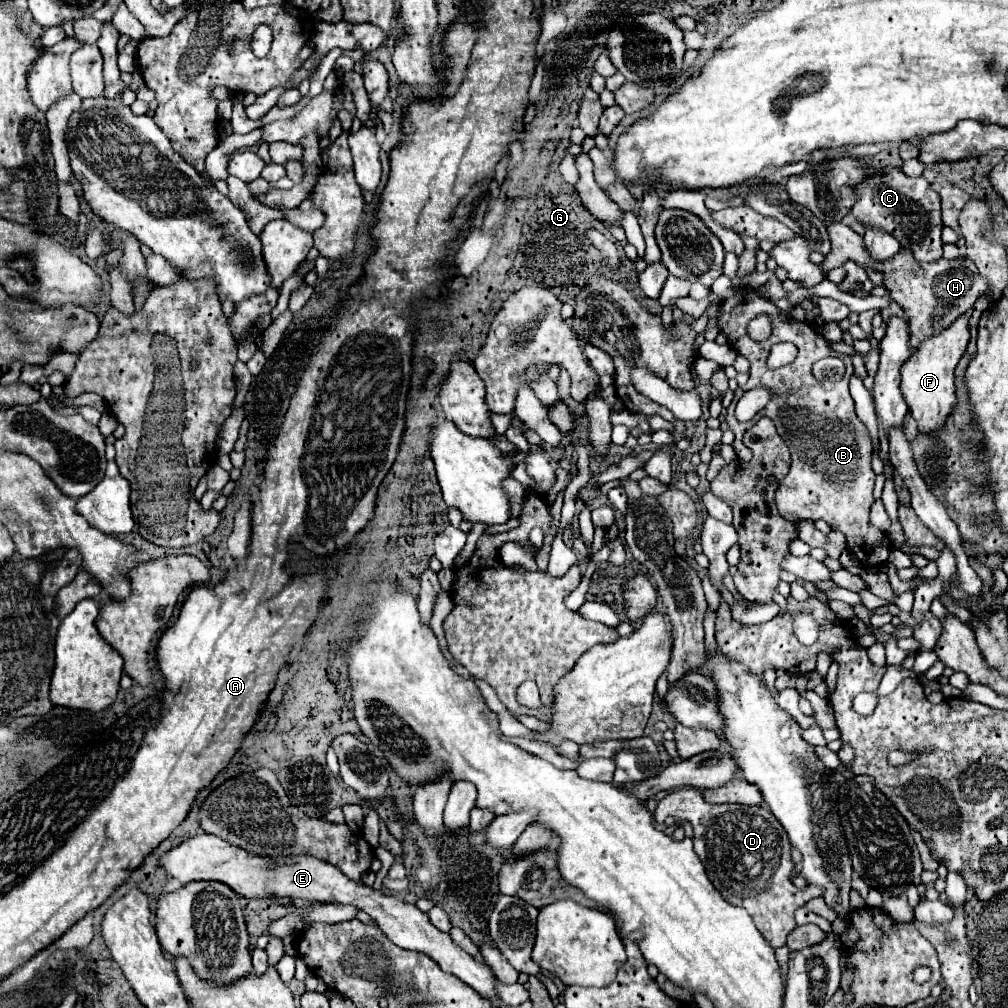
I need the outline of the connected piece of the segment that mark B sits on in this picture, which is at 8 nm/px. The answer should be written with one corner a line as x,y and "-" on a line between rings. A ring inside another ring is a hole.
738,288
736,298
724,300
720,306
718,316
718,328
726,334
728,342
736,348
738,354
746,356
750,360
750,380
746,384
746,390
752,390
756,386
770,386
774,390
774,398
768,402
768,406
758,412
758,416
750,422
738,422
734,416
736,402
740,398
734,398
728,406
726,422
730,430
736,434
734,450
736,456
742,462
748,462
752,458
752,452
742,444
742,434
762,416
770,418
776,424
776,430
780,438
790,448
792,454
792,468
790,474
782,480
780,490
776,492
776,506
780,514
786,520
796,518
810,518
810,520
826,520
832,530
838,530
848,540
848,550
860,560
864,568
876,568
886,564
892,542
886,536
886,532
872,528
868,522
870,506
874,502
872,490
876,474
872,470
872,438
868,434
868,428
858,420
854,412
854,400
848,390
848,380
854,372
850,356
844,356
846,364
846,376
840,382
818,382
812,376
812,364
820,358
838,356
834,350
830,350
822,336
816,334
816,330
810,324
794,322
794,320
782,320
780,310
770,302
758,296
756,290
750,288
-
760,314
768,314
772,318
772,334
764,342
754,342
748,336
748,322
-
776,342
792,342
798,348
798,356
792,364
770,370
766,366
766,358
770,354
770,346

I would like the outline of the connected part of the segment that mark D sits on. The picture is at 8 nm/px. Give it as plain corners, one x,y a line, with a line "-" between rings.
682,788
672,790
664,800
658,802
656,808
656,820
662,824
664,818
674,816
680,820
688,820
694,828
694,852
702,860
710,882
716,886
716,890
722,894
726,902
732,906
746,908
752,920
756,922
756,928
760,934
770,942
772,948
779,948
786,944
788,934
796,927
794,922
794,910
802,908
812,898
818,898
824,894
824,888
818,886
806,886
804,890
796,888
790,880
790,874
794,870
794,862
790,856
790,842
788,834
784,832
782,824
772,816
768,806
744,806
744,804
708,804
698,788

